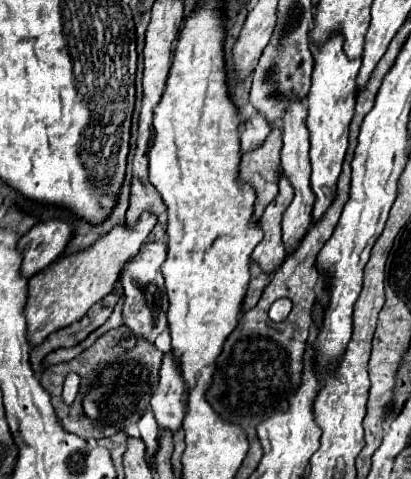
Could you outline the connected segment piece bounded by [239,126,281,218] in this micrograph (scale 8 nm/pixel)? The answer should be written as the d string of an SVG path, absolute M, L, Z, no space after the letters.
M281 126L273 128L265 142L243 154L239 178L249 182L257 190L257 204L255 204L255 218L263 216L263 210L269 202L277 196L277 172L281 172L279 162L281 152Z

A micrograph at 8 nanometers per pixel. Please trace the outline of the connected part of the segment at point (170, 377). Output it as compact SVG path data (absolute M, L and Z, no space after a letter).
M171 352L163 356L159 388L151 398L151 410L157 420L157 426L175 434L181 428L181 420L185 416L185 408L181 404L181 396L185 392L185 384L181 380L181 372Z

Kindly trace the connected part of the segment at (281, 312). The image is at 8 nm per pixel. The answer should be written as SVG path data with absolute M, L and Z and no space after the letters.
M281 298L281 300L273 302L273 306L271 306L271 310L269 310L269 318L271 318L273 322L281 322L281 320L287 318L289 312L291 312L291 300Z

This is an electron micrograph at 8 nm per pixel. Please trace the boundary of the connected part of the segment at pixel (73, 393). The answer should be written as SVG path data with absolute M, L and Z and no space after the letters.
M67 374L65 378L65 388L63 388L63 400L67 404L71 404L75 398L77 398L77 392L79 392L79 376L77 374Z

